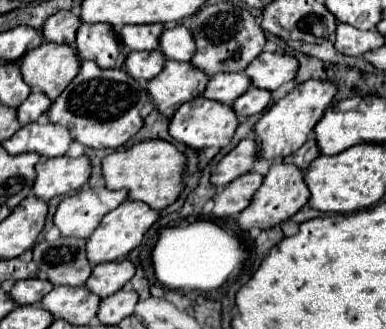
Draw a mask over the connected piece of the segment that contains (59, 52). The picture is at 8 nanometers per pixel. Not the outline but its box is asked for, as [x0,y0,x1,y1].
[20,43,80,99]

